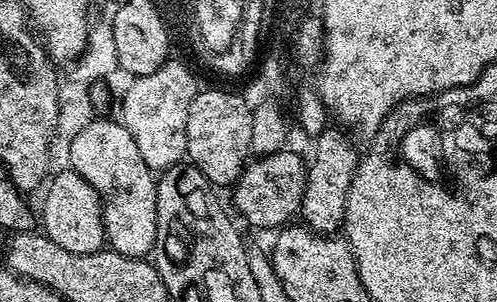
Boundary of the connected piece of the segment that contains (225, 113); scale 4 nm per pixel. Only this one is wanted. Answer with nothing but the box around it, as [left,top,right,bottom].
[186,88,253,185]

